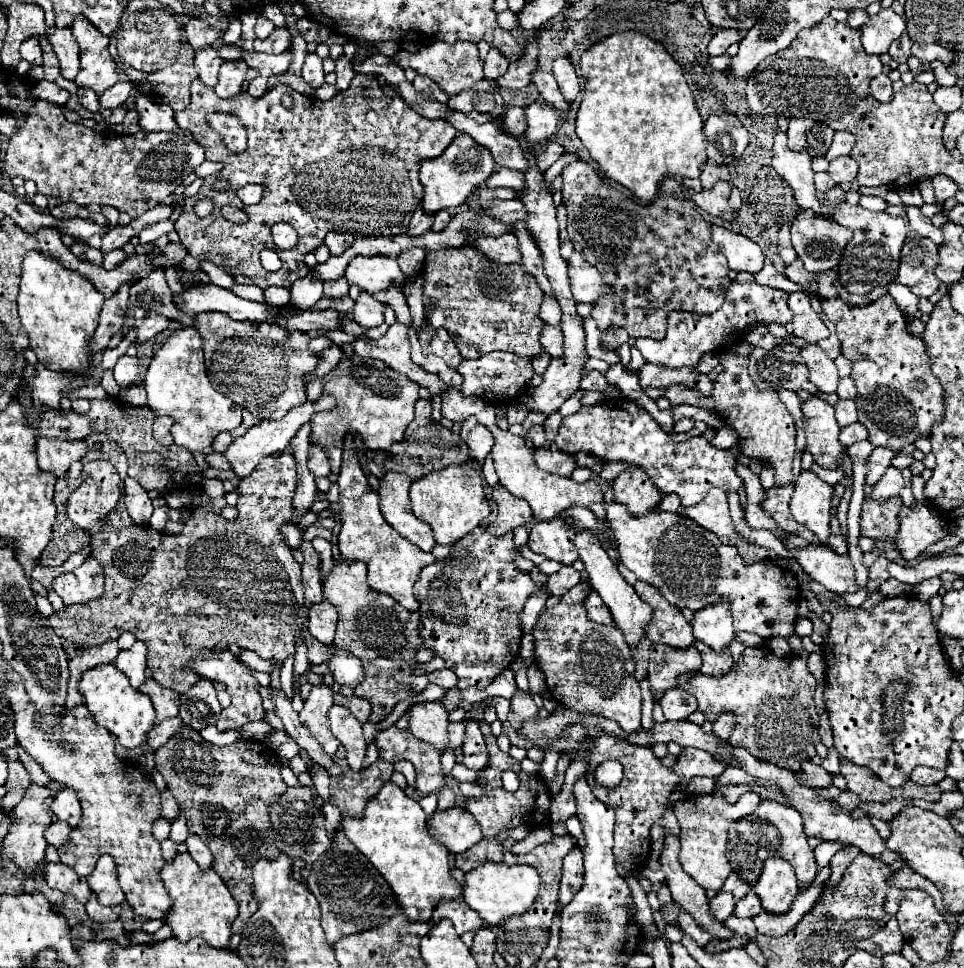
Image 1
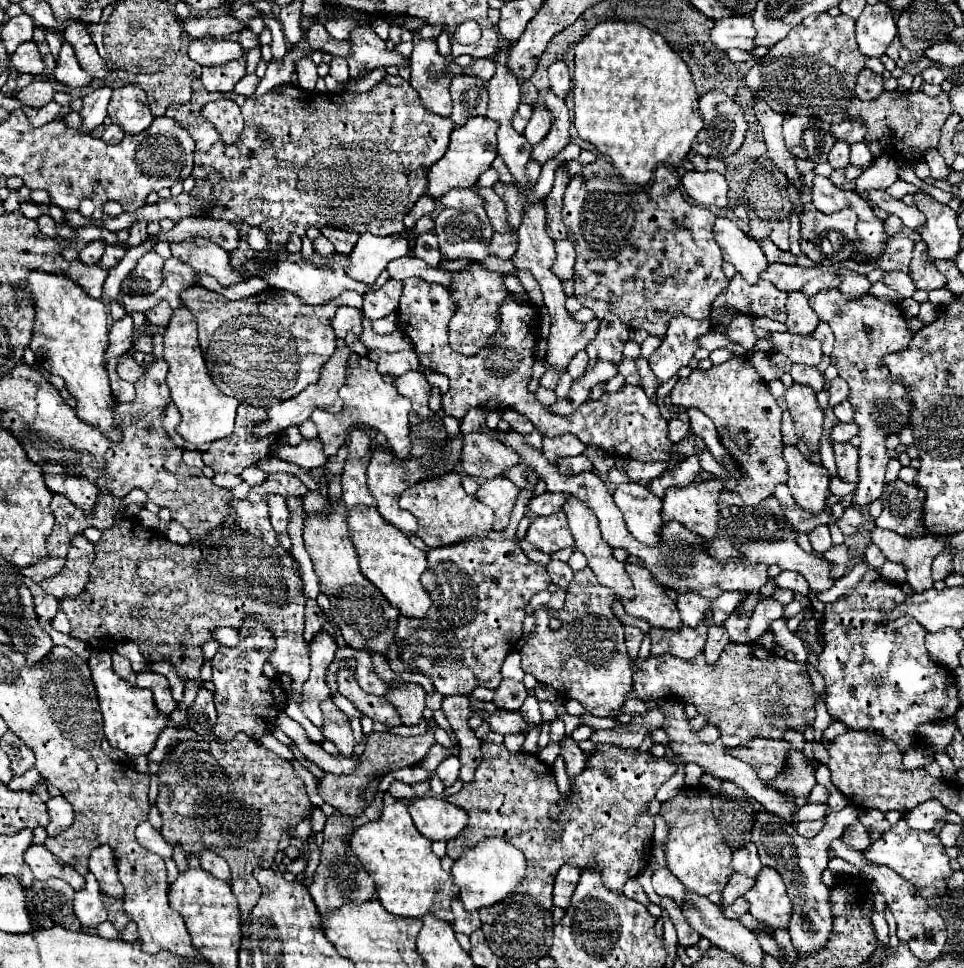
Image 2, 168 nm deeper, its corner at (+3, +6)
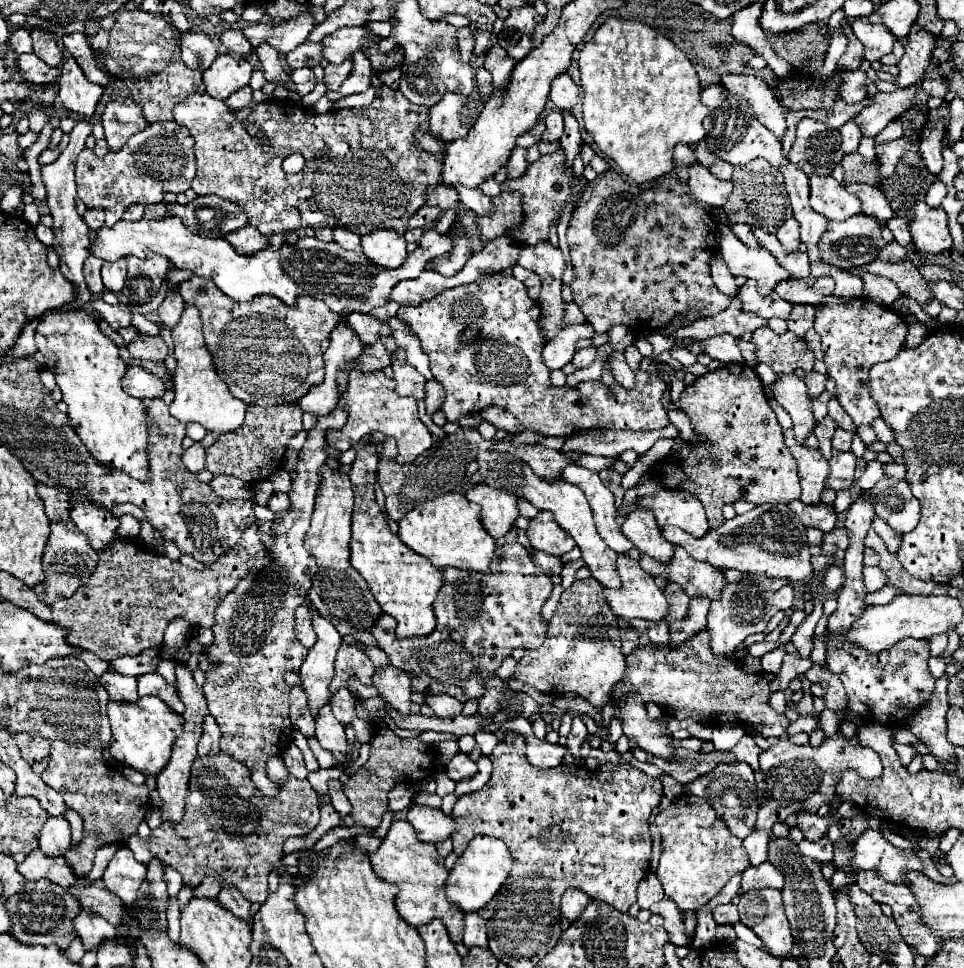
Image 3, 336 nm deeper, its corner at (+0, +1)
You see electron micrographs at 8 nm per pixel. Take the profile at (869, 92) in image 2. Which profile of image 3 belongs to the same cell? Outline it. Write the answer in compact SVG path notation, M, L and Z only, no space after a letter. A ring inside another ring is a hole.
M839 71L839 97L845 103L861 103L867 97L863 71Z

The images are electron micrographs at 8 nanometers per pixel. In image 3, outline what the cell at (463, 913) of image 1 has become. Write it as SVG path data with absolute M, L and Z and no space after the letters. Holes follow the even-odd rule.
M465 913L465 933L463 933L463 943L465 947L487 947L487 931L485 931L485 921L477 913Z

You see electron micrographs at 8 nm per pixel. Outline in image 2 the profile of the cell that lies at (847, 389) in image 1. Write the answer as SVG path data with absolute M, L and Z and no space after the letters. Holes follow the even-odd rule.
M834 378L832 386L830 386L830 406L836 406L838 402L848 398L848 384L844 378Z

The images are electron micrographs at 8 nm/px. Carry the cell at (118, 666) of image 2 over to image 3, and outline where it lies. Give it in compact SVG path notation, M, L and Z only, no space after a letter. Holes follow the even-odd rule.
M105 671L99 677L101 685L105 687L105 691L109 693L111 701L119 701L119 703L133 703L137 701L137 683L135 677L125 677L117 671Z

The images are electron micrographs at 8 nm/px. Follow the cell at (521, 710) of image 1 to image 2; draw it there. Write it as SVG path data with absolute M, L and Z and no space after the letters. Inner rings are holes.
M504 678L502 684L496 688L496 696L494 696L494 704L500 710L520 710L520 706L526 700L526 688L522 682L514 682Z

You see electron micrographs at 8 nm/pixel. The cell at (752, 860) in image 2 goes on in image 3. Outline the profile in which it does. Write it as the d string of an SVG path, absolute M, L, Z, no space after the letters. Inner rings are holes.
M841 731L835 735L825 737L825 741L819 745L819 749L811 745L793 745L793 743L775 743L769 749L761 751L759 755L759 769L755 771L755 783L757 783L757 829L743 841L745 851L749 853L751 865L761 865L767 859L767 843L773 823L785 821L791 813L807 811L817 813L821 805L827 805L833 795L837 781L843 771L855 769L863 779L875 779L881 775L883 765L877 753L873 749L863 747L857 737L843 737Z

